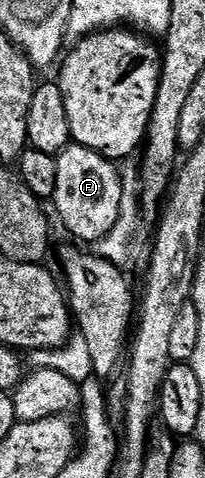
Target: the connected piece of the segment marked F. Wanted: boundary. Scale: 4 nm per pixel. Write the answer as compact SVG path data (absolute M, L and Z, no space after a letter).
M64 142L59 145L55 149L54 155L51 157L50 168L52 168L52 204L50 200L50 208L54 213L55 219L57 221L60 220L65 224L66 227L69 228L72 232L77 232L80 236L95 236L99 237L101 234L108 232L108 230L113 225L113 221L117 217L117 208L120 204L120 193L121 193L121 185L118 183L117 173L112 173L113 165L110 163L109 159L104 157L101 152L96 152L93 149L87 149L86 146L82 146L75 142Z

